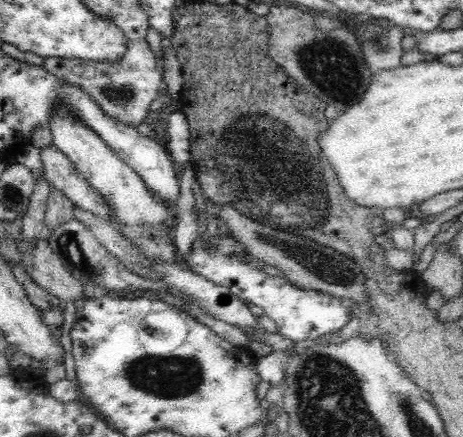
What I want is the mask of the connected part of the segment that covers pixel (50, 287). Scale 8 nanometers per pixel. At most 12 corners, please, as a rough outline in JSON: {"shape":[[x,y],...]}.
{"shape":[[46,235],[18,241],[25,272],[62,304],[86,297]]}

